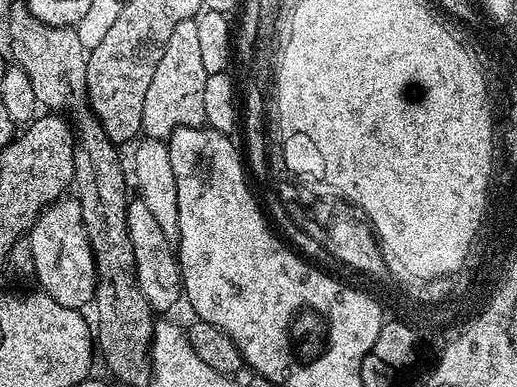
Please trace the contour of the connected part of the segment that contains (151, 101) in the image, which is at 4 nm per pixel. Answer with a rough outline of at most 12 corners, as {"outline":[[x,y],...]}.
{"outline":[[195,19],[178,22],[142,106],[143,135],[205,123]]}

